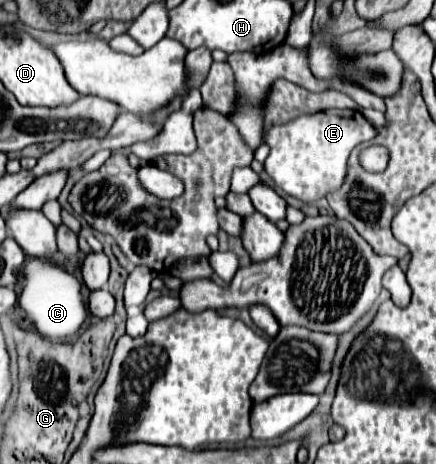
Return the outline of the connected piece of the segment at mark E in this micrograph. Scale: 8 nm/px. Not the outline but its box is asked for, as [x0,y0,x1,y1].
[263,108,377,204]

